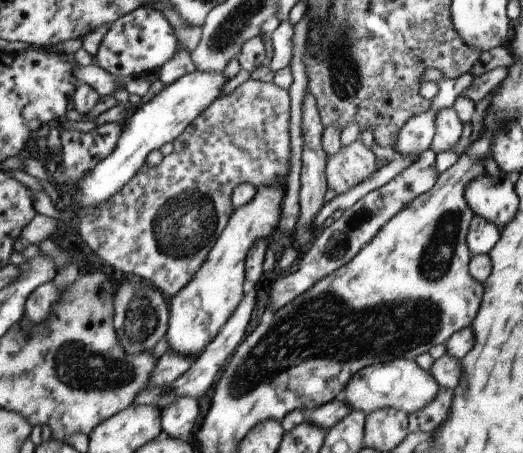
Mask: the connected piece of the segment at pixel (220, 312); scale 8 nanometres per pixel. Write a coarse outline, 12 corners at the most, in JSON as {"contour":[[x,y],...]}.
{"contour":[[258,188],[170,300],[169,350],[198,356],[244,296],[245,260],[278,233],[286,188]]}

